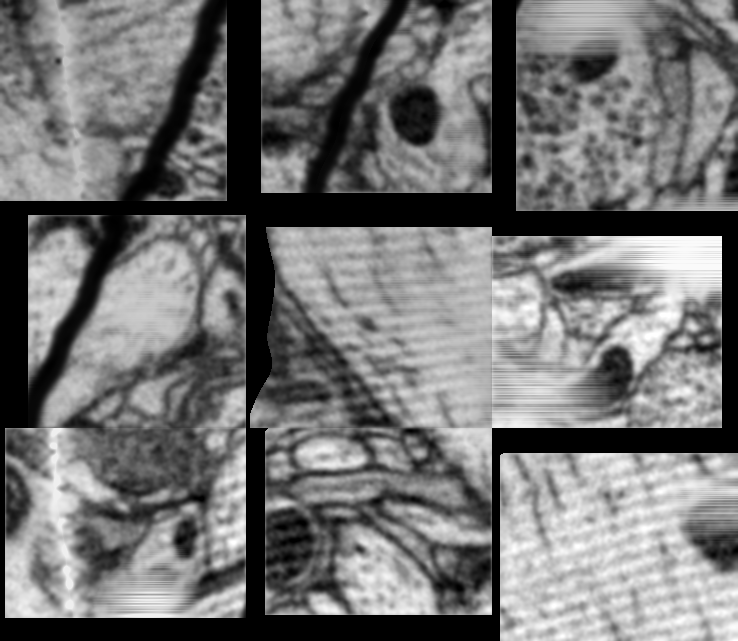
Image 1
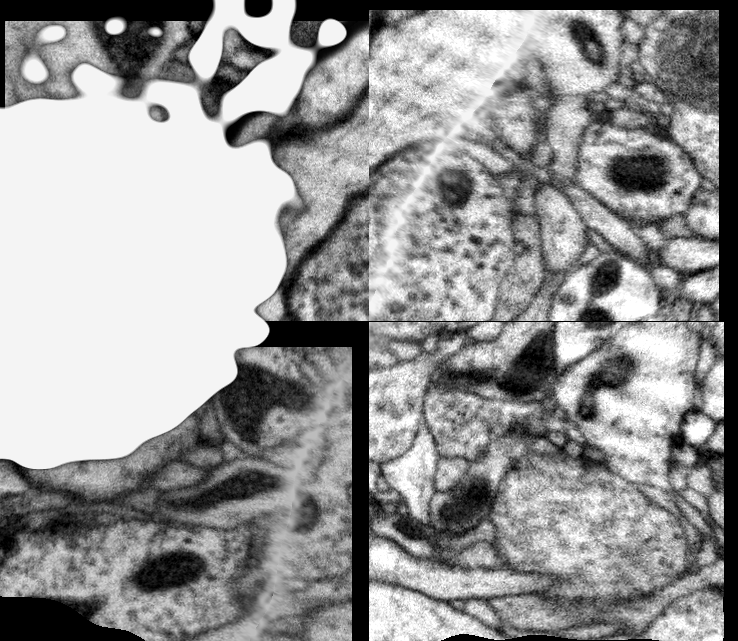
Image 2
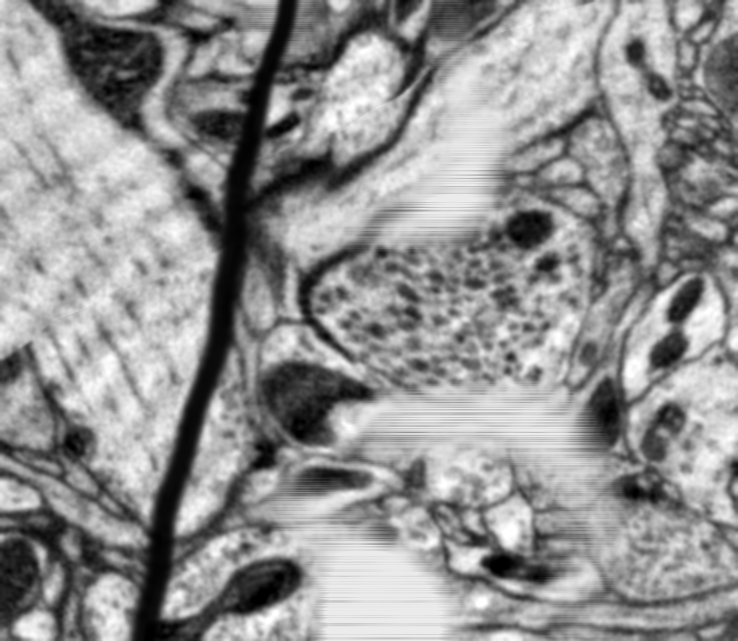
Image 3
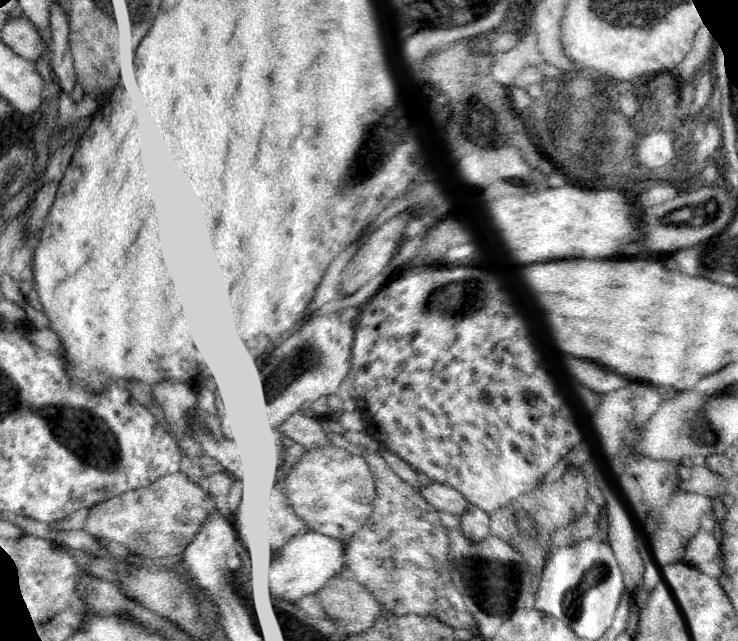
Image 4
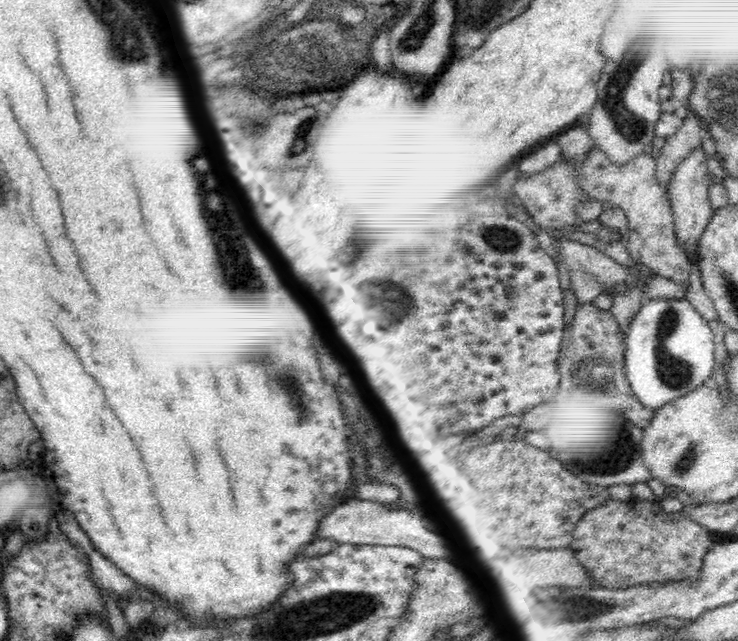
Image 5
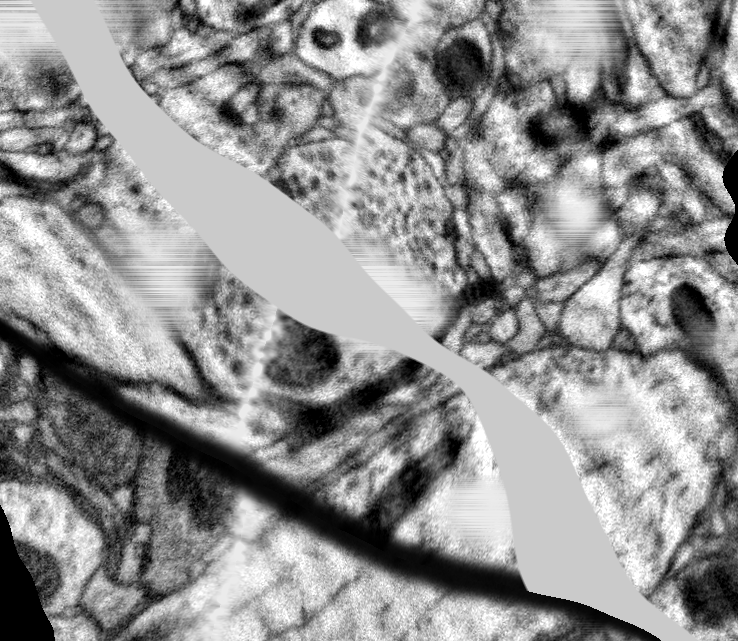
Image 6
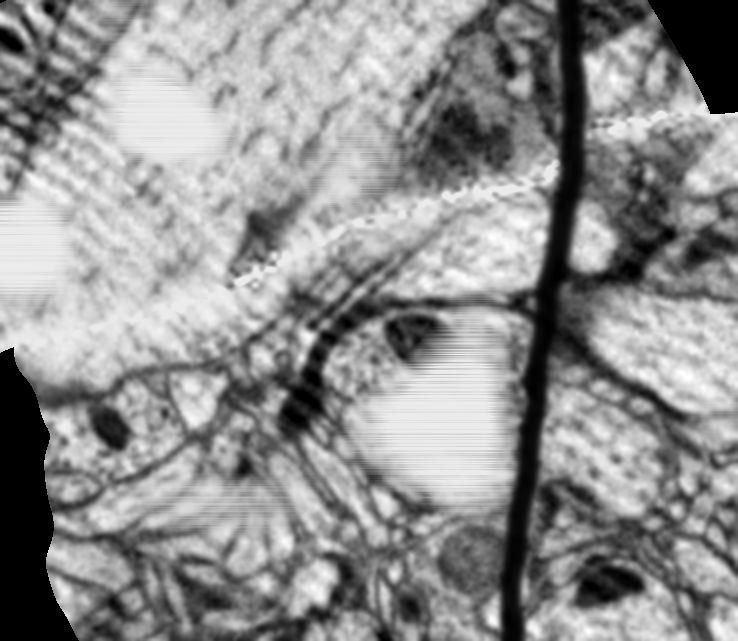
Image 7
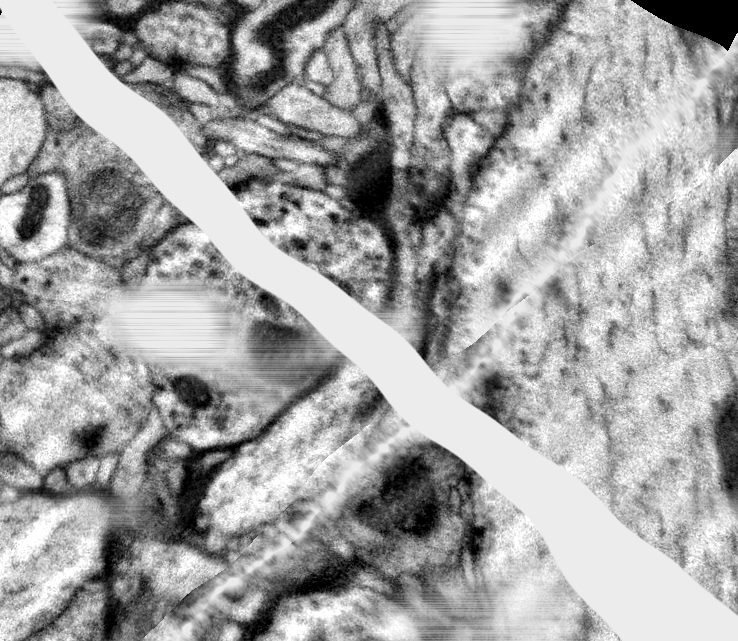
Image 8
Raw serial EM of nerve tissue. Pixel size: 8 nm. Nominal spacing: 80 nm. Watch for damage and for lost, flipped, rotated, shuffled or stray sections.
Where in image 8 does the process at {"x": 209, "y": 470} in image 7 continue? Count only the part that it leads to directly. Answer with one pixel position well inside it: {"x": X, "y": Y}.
{"x": 405, "y": 42}

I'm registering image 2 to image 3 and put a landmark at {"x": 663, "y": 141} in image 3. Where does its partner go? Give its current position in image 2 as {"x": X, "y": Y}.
{"x": 592, "y": 125}

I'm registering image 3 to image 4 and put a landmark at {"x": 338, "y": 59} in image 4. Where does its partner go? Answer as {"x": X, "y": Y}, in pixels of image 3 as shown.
{"x": 122, "y": 226}

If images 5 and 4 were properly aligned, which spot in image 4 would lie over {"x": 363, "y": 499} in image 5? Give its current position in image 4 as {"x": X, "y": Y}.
{"x": 198, "y": 407}

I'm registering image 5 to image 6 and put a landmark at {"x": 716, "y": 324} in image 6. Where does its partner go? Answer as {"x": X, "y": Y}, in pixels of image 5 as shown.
{"x": 323, "y": 639}

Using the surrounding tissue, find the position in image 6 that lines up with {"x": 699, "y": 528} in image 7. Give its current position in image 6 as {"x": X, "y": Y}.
{"x": 144, "y": 58}

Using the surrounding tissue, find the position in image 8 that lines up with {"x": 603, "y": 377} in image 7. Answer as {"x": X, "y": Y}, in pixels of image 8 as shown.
{"x": 96, "y": 473}

